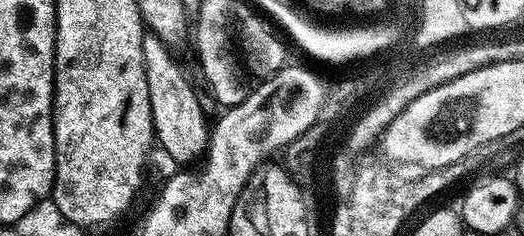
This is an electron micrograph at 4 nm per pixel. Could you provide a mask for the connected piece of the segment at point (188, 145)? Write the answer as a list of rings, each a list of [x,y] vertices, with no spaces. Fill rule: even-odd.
[[[153,34],[143,35],[142,49],[148,82],[148,102],[152,112],[157,147],[162,147],[178,163],[178,166],[189,165],[203,155],[208,139],[208,120],[206,124],[202,104],[198,101],[189,78],[182,73],[181,66],[174,61],[174,56],[170,53],[171,49],[160,37]]]

